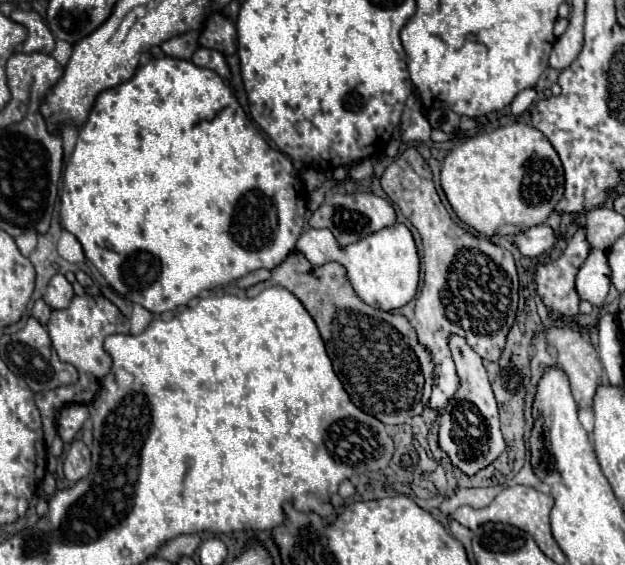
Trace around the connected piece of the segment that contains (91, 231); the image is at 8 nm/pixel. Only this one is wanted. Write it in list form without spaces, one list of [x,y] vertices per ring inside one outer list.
[[[165,56],[147,62],[141,70],[135,72],[131,80],[99,94],[87,122],[79,130],[77,146],[65,166],[59,216],[61,226],[81,242],[87,260],[93,262],[93,266],[101,272],[101,276],[113,290],[117,290],[131,302],[141,304],[153,314],[163,314],[177,310],[179,306],[187,306],[189,300],[201,294],[201,290],[213,290],[217,286],[229,284],[259,268],[273,270],[275,266],[279,266],[289,256],[289,252],[295,250],[297,238],[303,232],[303,216],[307,212],[305,198],[305,186],[295,172],[291,160],[277,148],[269,146],[269,142],[259,134],[255,124],[243,112],[231,88],[227,88],[225,82],[209,68],[199,68],[189,60]]]

